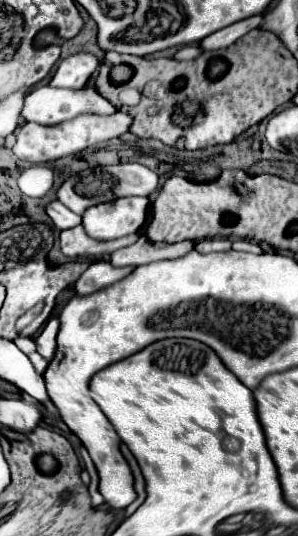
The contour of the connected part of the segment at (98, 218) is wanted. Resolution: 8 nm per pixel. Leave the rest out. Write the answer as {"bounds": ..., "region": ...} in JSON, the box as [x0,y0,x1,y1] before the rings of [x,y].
{"bounds":[82,197,148,241],"region":[[[124,197],[90,207],[82,215],[82,225],[92,239],[110,241],[136,233],[146,221],[146,209],[148,197]]]}

